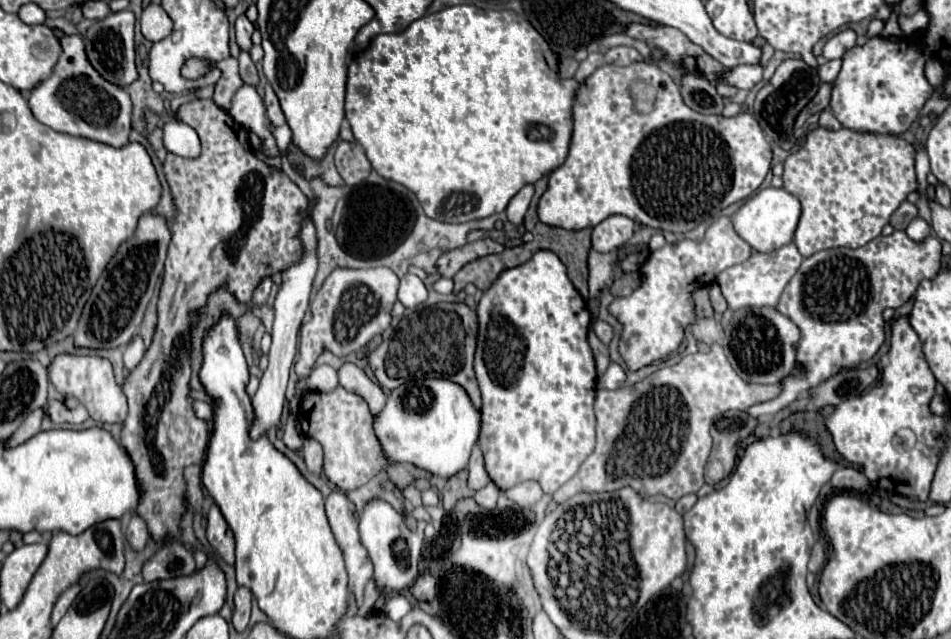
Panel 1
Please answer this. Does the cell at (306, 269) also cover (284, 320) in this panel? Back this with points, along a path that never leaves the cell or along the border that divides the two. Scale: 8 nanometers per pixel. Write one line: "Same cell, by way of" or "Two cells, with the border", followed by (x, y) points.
Same cell, by way of (293, 295)

